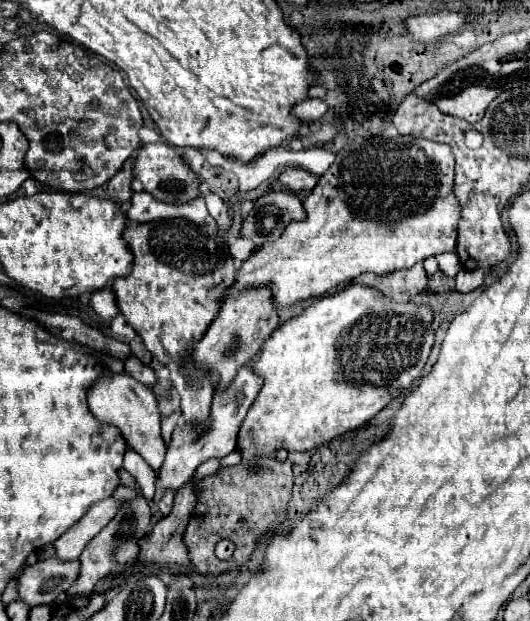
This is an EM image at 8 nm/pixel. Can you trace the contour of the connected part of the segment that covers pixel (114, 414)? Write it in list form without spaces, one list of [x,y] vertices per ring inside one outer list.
[[[109,374],[105,378],[99,378],[91,386],[91,392],[87,398],[89,398],[89,408],[91,408],[93,416],[97,420],[119,426],[129,448],[135,450],[137,454],[141,454],[143,460],[157,474],[163,464],[167,446],[161,438],[161,412],[157,408],[157,398],[153,396],[153,392],[147,386],[143,386],[141,382],[137,382],[135,378],[131,378],[129,374]]]

